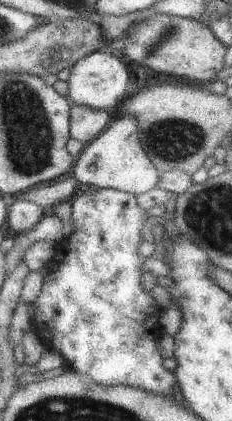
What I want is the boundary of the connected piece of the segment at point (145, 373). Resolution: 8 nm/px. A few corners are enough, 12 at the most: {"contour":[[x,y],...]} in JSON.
{"contour":[[75,193],[30,327],[65,369],[173,400],[146,210]]}

